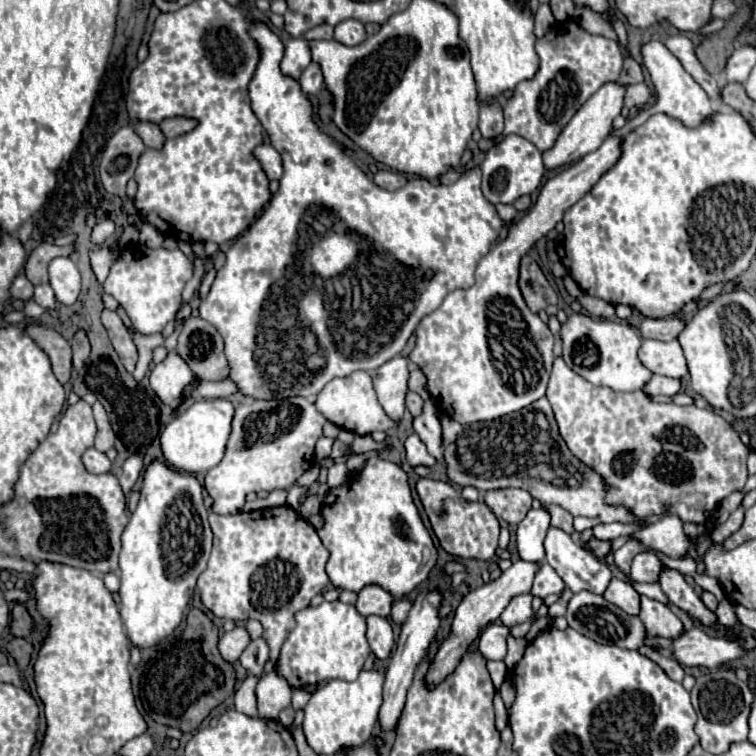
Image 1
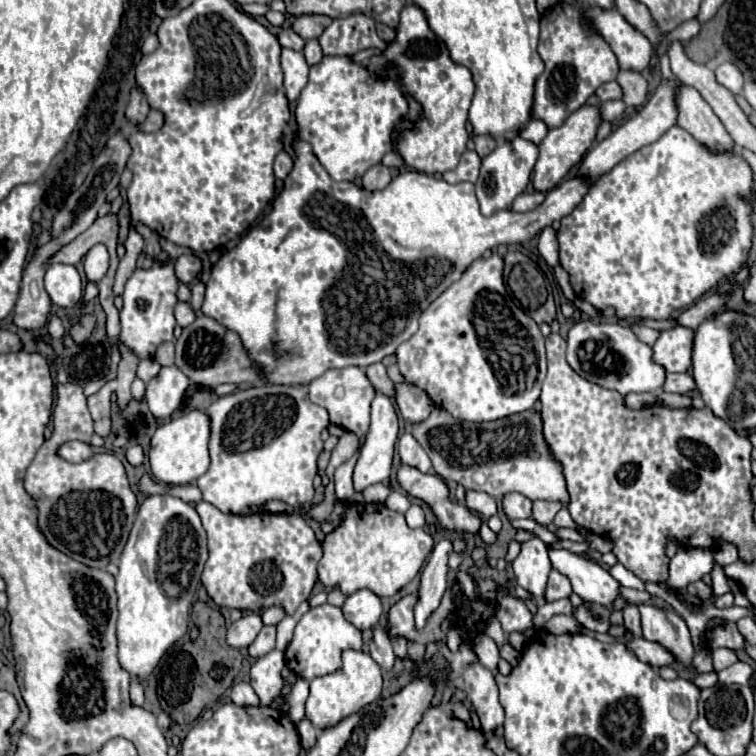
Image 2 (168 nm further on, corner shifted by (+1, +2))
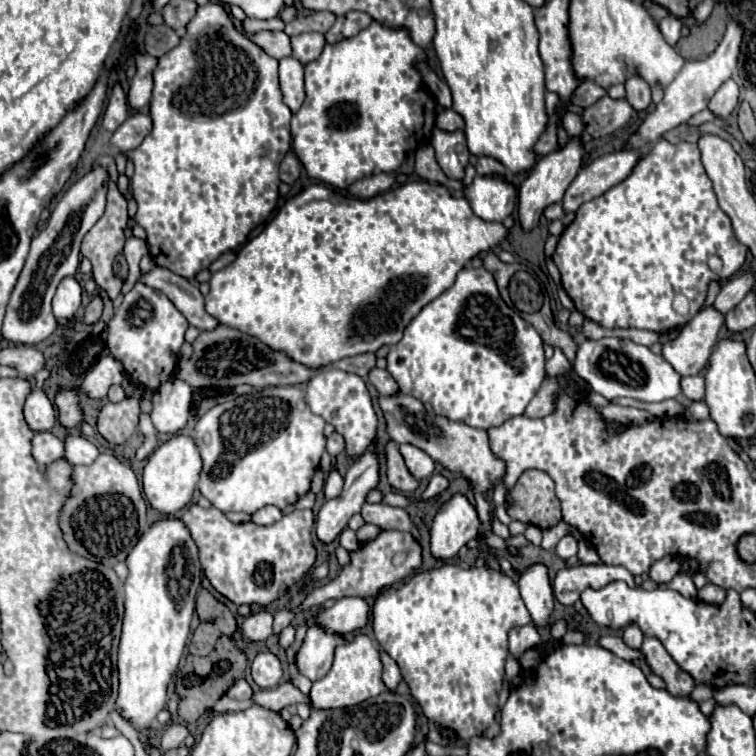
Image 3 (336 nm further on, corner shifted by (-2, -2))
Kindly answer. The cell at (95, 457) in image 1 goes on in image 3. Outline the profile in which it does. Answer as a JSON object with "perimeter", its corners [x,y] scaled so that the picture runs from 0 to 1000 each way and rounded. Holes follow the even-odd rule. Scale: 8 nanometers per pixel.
{"perimeter":[[[48,573],[42,578],[42,604],[50,615],[66,615],[74,607],[85,604],[82,583],[71,573]]]}

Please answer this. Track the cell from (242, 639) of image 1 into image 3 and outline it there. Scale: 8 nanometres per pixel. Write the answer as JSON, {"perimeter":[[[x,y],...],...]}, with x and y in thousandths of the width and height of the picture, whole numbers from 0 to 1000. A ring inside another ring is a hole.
{"perimeter":[[[341,808],[323,819],[320,835],[325,848],[352,848],[360,840],[360,811]]]}

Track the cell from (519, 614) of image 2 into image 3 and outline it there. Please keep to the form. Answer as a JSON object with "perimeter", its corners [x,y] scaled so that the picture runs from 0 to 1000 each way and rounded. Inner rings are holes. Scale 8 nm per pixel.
{"perimeter":[[[693,827],[685,829],[683,835],[675,835],[675,866],[680,872],[685,872],[693,861],[709,856],[712,851],[714,851],[714,840],[704,827]]]}

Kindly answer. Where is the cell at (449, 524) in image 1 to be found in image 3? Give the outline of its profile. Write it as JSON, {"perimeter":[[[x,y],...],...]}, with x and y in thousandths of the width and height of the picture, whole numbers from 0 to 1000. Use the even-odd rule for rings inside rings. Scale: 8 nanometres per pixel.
{"perimeter":[[[513,583],[508,589],[508,597],[511,597],[511,618],[513,618],[513,639],[521,644],[521,647],[529,647],[529,649],[548,649],[553,644],[553,636],[542,628],[542,623],[537,620],[534,615],[534,607],[526,597],[526,589],[521,583]]]}

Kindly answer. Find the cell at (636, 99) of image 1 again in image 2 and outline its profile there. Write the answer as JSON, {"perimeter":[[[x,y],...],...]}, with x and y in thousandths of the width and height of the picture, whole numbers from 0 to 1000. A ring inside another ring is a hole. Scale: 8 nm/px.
{"perimeter":[[[808,107],[808,110],[800,110],[800,112],[795,112],[795,115],[792,115],[787,123],[792,126],[792,131],[795,131],[795,134],[824,131],[824,118],[821,118],[821,112],[819,112],[816,107]]]}

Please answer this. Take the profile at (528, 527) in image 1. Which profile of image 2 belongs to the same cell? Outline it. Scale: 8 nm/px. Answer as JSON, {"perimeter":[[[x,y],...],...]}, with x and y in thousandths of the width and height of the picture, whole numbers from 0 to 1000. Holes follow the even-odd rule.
{"perimeter":[[[713,710],[692,716],[689,731],[679,742],[679,758],[684,771],[708,787],[710,800],[721,798],[718,782],[726,755],[729,755],[729,742],[724,734],[724,721]]]}

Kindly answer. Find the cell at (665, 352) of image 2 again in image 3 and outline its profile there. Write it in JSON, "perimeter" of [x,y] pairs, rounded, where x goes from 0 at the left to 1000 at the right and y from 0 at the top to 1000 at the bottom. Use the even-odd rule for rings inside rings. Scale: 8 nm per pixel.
{"perimeter":[[[873,184],[847,210],[831,237],[804,250],[799,258],[767,271],[767,276],[762,279],[762,290],[738,319],[730,345],[741,356],[746,385],[754,390],[762,409],[775,422],[804,435],[841,433],[868,440],[884,440],[894,433],[902,433],[897,448],[892,448],[889,454],[878,454],[876,470],[902,499],[907,499],[931,491],[950,451],[950,438],[958,427],[958,417],[947,411],[944,403],[929,409],[937,388],[937,374],[939,369],[958,372],[968,366],[981,353],[987,332],[989,329],[974,316],[963,284],[958,284],[958,279],[947,269],[947,255],[942,253],[937,231],[926,216],[923,192],[905,187],[889,192]],[[939,337],[950,337],[955,343],[952,361],[939,358]],[[892,390],[905,390],[910,396],[907,417],[892,411]]]}

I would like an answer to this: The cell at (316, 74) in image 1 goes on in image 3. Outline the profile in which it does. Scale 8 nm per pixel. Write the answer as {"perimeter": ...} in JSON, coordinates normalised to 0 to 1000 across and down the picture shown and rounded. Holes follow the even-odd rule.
{"perimeter":[[[397,44],[392,49],[384,49],[384,57],[386,57],[386,75],[394,78],[399,86],[405,86],[426,70],[431,52],[426,44]]]}

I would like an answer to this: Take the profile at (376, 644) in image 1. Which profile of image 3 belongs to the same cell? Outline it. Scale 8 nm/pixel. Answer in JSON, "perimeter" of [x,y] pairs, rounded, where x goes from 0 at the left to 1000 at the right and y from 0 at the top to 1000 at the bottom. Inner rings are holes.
{"perimeter":[[[505,861],[505,877],[508,877],[508,890],[505,890],[505,901],[511,906],[513,914],[521,914],[526,909],[526,903],[532,901],[532,893],[529,893],[529,885],[524,882],[524,874]]]}

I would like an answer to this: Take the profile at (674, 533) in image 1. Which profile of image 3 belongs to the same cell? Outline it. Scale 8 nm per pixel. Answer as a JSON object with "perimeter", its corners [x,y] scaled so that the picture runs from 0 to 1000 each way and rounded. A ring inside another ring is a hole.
{"perimeter":[[[741,689],[735,697],[722,700],[722,702],[720,702],[720,713],[717,713],[717,724],[720,724],[720,726],[735,724],[735,718],[738,718],[751,702],[754,702],[754,697],[751,697],[746,689]]]}

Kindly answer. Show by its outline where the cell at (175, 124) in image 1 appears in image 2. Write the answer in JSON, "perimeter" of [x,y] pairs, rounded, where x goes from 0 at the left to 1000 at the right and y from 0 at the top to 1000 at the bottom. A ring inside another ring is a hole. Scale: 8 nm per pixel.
{"perimeter":[[[200,147],[200,149],[194,152],[194,157],[192,157],[192,163],[189,163],[184,171],[187,171],[187,173],[210,173],[210,171],[216,168],[216,163],[218,163],[216,149],[213,149],[213,147]]]}

